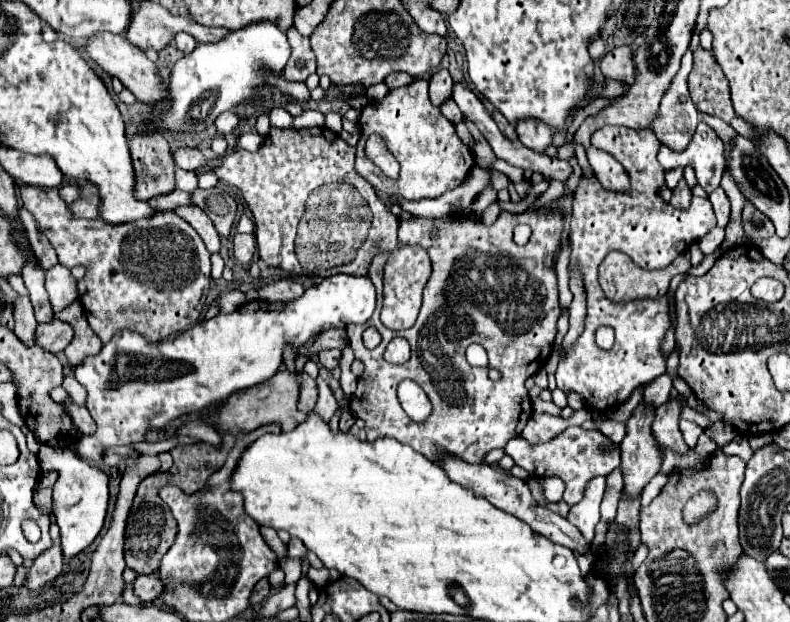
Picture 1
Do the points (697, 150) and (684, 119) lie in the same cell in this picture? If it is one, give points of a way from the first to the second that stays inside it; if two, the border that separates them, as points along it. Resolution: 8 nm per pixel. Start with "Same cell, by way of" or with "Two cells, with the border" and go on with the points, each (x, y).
Two cells, with the border (661, 145), (667, 145), (676, 153), (685, 152), (696, 132), (699, 120)

